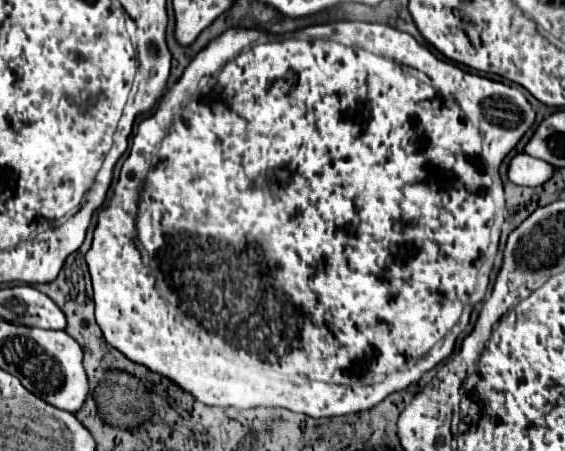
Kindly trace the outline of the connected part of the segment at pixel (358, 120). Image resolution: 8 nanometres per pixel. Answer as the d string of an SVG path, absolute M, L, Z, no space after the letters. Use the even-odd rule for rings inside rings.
M337 19L283 35L269 35L257 29L227 29L191 59L179 81L161 97L155 113L139 123L113 197L97 215L93 245L85 255L95 291L97 325L111 347L133 363L167 377L173 385L209 407L283 407L315 419L373 409L387 393L407 389L411 383L417 383L425 371L448 358L455 348L451 346L468 325L474 306L484 300L501 227L507 218L500 214L508 213L506 205L496 204L503 200L504 191L503 183L496 186L498 190L491 188L493 175L533 123L535 111L519 89L465 73L453 63L437 59L409 33L397 31L390 25ZM133 217L135 233L137 229L161 233L161 237L153 237L153 241L161 245L161 257L165 257L169 265L153 267L154 258L137 237L133 243ZM178 309L189 309L187 316L176 315Z

